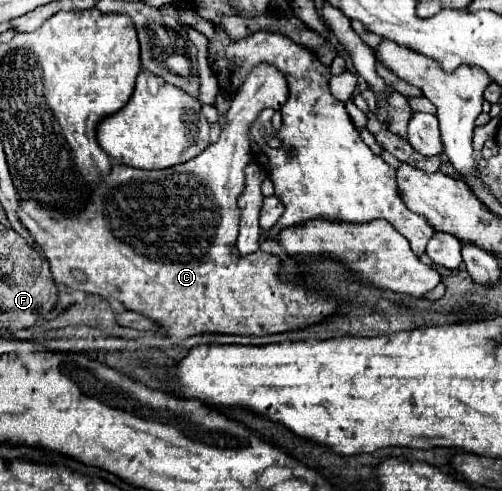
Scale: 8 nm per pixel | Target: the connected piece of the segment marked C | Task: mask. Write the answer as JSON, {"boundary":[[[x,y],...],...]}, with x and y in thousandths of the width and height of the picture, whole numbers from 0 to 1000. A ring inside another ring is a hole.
{"boundary":[[[522,126],[490,155],[486,175],[478,175],[466,191],[434,289],[414,293],[414,301],[406,301],[406,310],[390,322],[327,346],[279,346],[227,334],[223,350],[187,383],[175,420],[159,436],[124,436],[96,424],[88,428],[72,411],[40,411],[36,440],[92,517],[100,550],[108,546],[108,570],[147,591],[231,607],[255,631],[283,635],[287,644],[311,652],[327,668],[327,680],[343,688],[371,688],[402,676],[526,684],[598,672],[657,644],[669,627],[661,607],[622,599],[586,574],[554,570],[558,525],[522,509],[482,525],[470,517],[478,440],[470,407],[490,379],[486,342],[502,326],[494,273],[522,224],[554,224],[570,200],[570,159],[550,134]],[[582,611],[598,619],[598,635],[590,644],[570,640],[570,619]]]}

